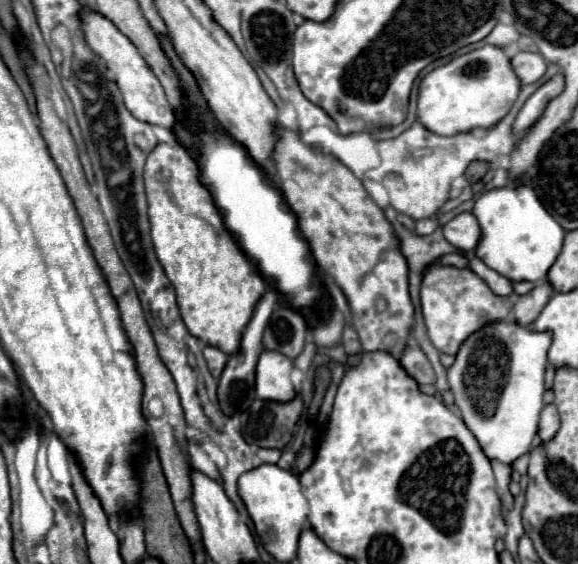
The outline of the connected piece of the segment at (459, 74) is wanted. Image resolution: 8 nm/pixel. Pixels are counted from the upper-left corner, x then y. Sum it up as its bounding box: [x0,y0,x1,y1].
[417,46,521,136]

